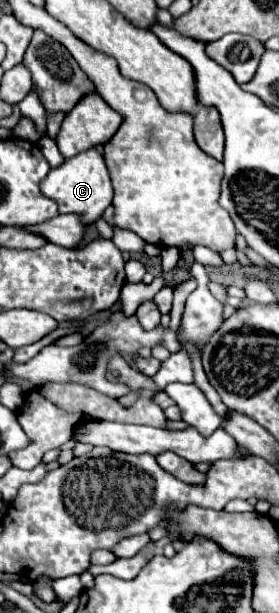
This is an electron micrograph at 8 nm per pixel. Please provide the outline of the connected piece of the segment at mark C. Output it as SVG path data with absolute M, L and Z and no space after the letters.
M87 150L77 154L75 158L69 158L63 162L63 166L51 170L47 178L41 182L41 194L57 202L59 214L77 214L83 222L83 226L89 226L97 222L97 218L103 216L103 210L113 200L113 186L111 178L107 174L107 166L103 162L103 156L99 150Z

